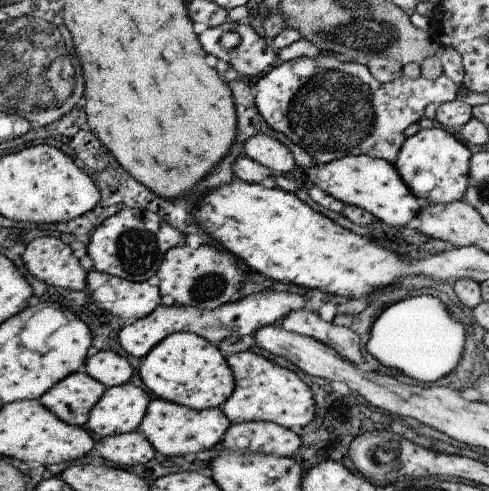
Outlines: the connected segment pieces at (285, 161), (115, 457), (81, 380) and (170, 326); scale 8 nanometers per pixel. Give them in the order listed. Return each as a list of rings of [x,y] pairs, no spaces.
[[[266,134],[254,135],[248,139],[246,156],[269,168],[274,174],[288,174],[296,166],[290,150],[282,142]]]
[[[138,431],[113,434],[112,437],[98,438],[96,453],[118,466],[138,466],[146,464],[157,455],[150,441]]]
[[[78,371],[54,385],[48,393],[39,398],[39,401],[65,423],[72,426],[84,426],[87,424],[90,410],[101,400],[106,389],[97,379],[92,378],[84,371]]]
[[[274,285],[266,290],[252,292],[236,302],[227,302],[214,310],[200,310],[186,305],[164,306],[160,304],[147,317],[123,326],[117,337],[120,346],[127,354],[142,359],[148,356],[166,337],[180,331],[196,333],[218,346],[225,338],[249,339],[261,327],[274,325],[276,320],[280,320],[293,310],[303,309],[305,304],[306,297],[304,295],[280,291]]]

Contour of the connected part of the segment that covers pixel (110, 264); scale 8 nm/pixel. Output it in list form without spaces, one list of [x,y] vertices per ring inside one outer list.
[[[127,208],[95,227],[87,239],[87,253],[97,271],[143,283],[158,274],[165,254],[170,249],[186,245],[184,235],[159,214],[144,209]]]

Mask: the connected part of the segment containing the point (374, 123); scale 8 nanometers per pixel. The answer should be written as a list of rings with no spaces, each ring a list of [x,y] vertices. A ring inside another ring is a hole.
[[[323,52],[316,58],[300,57],[276,65],[268,74],[265,74],[264,77],[258,80],[255,84],[255,89],[258,90],[257,109],[261,111],[261,115],[265,118],[265,121],[269,123],[269,127],[290,137],[296,144],[306,150],[308,154],[311,154],[312,158],[314,158],[318,164],[326,164],[327,162],[342,158],[342,156],[346,155],[370,155],[372,158],[384,159],[389,163],[393,163],[402,143],[405,141],[404,130],[406,130],[410,124],[414,124],[414,122],[419,123],[420,120],[424,118],[424,108],[431,102],[439,107],[441,104],[458,98],[459,85],[452,82],[452,80],[444,74],[435,79],[427,79],[422,76],[415,79],[409,79],[400,76],[393,81],[381,83],[373,77],[373,73],[366,65],[346,62],[336,54]]]

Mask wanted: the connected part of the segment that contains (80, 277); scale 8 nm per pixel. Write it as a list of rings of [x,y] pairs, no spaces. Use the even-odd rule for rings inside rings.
[[[53,236],[33,238],[26,244],[22,260],[28,272],[56,288],[86,290],[88,271],[80,266],[70,246]]]

